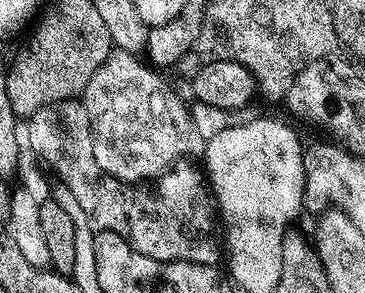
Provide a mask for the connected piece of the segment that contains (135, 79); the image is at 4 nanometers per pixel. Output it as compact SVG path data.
M113 48L106 63L94 71L94 76L90 83L86 83L82 94L92 128L94 159L102 171L106 171L107 175L113 176L119 183L144 183L140 181L148 181L151 177L152 181L185 156L184 128L188 129L190 125L189 110L172 110L172 97L168 94L163 79L156 74L159 72L151 64L143 60L140 62L140 59L137 54Z

